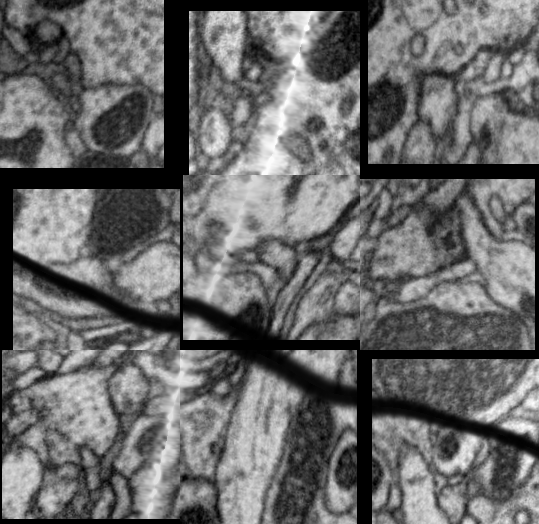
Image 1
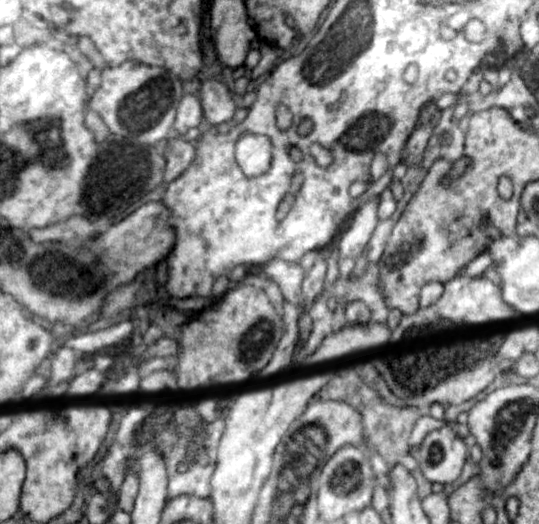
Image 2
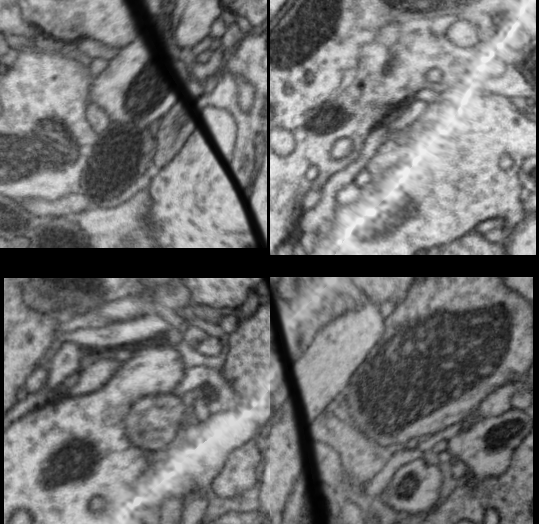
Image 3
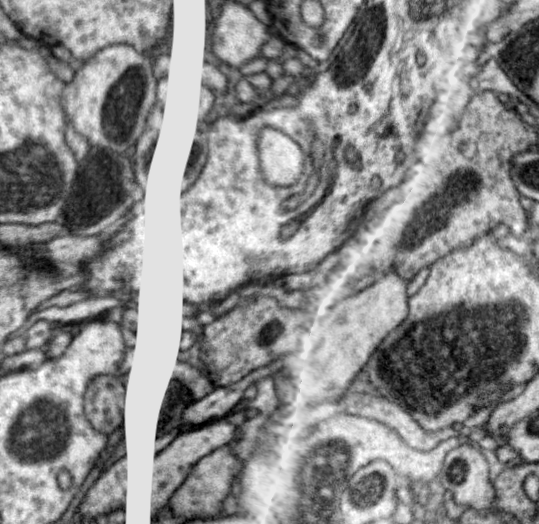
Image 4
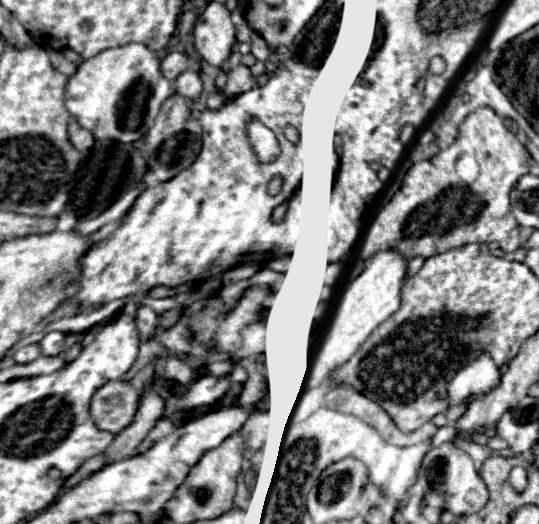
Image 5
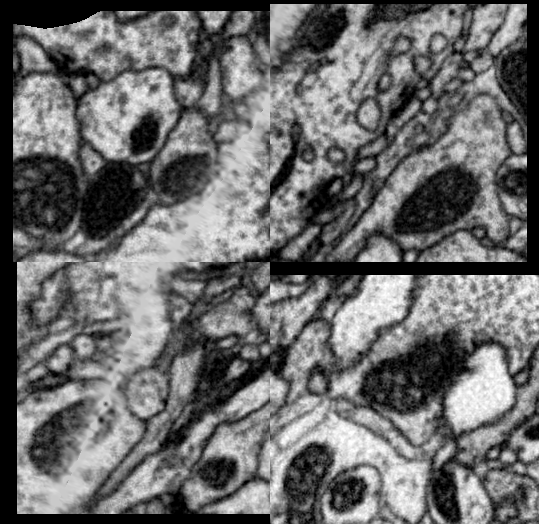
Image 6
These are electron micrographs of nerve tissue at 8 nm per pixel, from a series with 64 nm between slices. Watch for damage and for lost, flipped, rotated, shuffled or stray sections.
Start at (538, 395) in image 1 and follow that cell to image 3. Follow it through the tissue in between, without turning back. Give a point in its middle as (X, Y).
(521, 400)

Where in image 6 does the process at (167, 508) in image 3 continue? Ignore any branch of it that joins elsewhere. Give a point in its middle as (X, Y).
(155, 509)

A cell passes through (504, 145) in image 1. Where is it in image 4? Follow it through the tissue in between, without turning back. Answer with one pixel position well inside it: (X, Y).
(467, 182)

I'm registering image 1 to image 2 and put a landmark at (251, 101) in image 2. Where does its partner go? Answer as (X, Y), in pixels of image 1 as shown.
(252, 122)

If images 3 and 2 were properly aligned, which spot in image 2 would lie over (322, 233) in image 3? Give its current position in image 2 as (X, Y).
(353, 246)

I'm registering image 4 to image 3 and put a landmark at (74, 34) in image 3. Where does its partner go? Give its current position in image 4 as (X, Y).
(50, 32)

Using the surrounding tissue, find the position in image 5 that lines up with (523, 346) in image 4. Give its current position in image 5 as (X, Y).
(499, 335)

